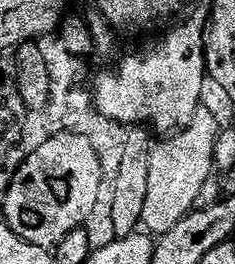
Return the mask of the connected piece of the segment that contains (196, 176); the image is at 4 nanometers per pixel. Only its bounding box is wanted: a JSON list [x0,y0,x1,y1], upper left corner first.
[141,112,219,236]

